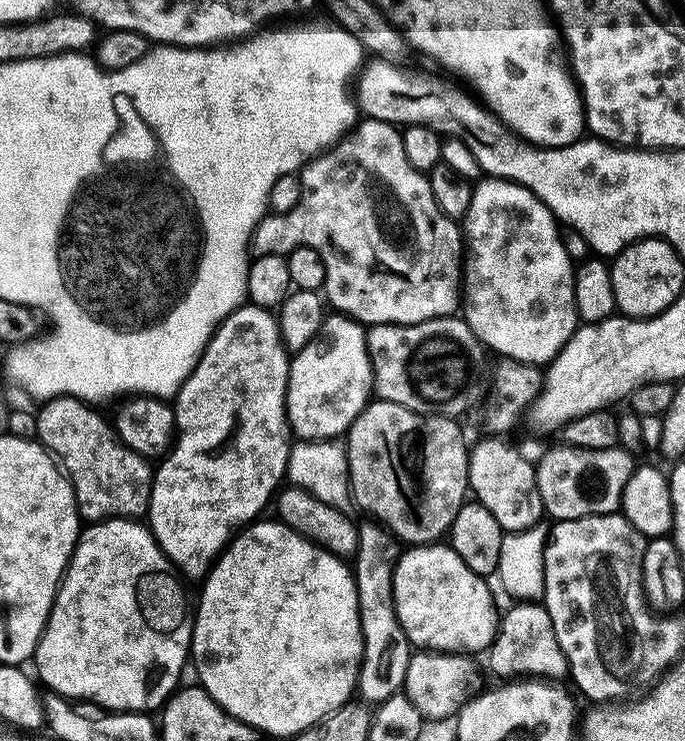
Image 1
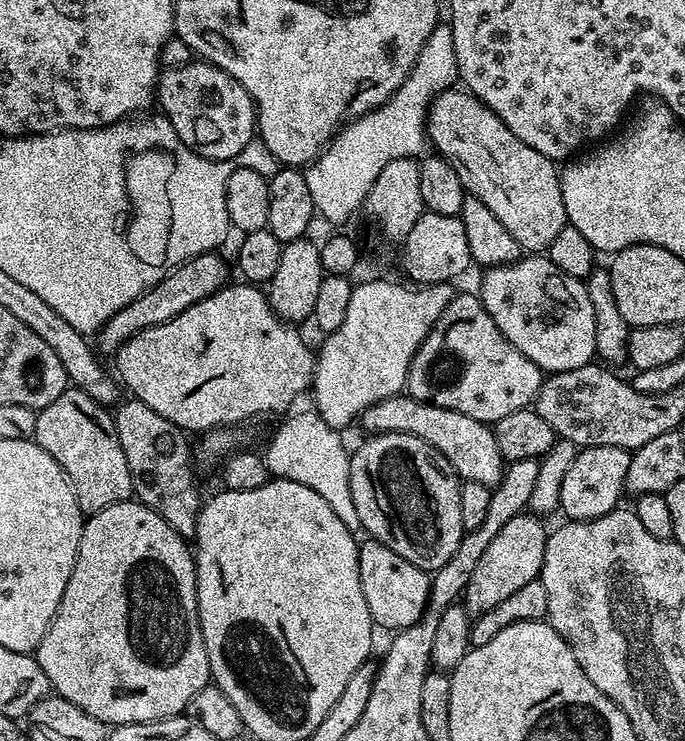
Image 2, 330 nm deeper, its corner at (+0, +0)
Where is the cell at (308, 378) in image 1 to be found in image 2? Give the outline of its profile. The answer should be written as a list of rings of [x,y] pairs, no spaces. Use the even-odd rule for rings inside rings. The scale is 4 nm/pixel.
[[[381,278],[366,285],[353,287],[350,294],[350,307],[346,310],[346,322],[338,330],[323,337],[324,345],[316,352],[316,372],[312,376],[310,396],[316,399],[314,411],[323,418],[331,428],[344,430],[348,423],[359,421],[370,406],[382,402],[391,396],[401,395],[408,383],[410,362],[418,346],[430,334],[438,318],[450,306],[454,295],[453,285],[429,284],[427,286],[407,286],[403,288],[389,278]]]

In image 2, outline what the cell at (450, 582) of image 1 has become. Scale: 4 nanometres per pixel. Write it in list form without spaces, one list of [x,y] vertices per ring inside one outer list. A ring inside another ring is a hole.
[[[371,538],[359,545],[358,570],[362,578],[362,594],[366,594],[366,606],[370,606],[372,623],[377,629],[399,630],[414,626],[428,607],[429,573],[406,562],[402,554],[394,554],[390,546]]]

